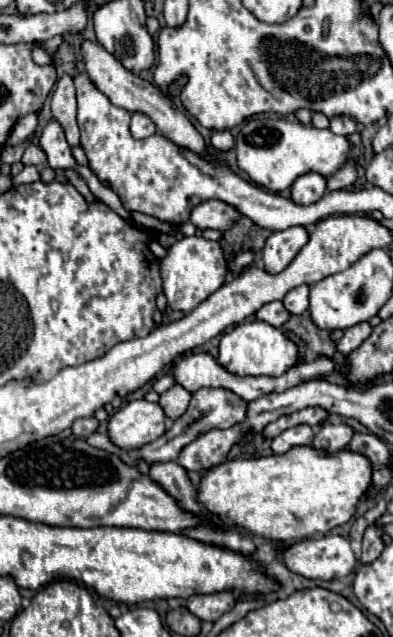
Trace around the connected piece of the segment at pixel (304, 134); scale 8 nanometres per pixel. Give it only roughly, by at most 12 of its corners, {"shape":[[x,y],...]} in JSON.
{"shape":[[251,119],[237,165],[275,193],[305,173],[323,177],[353,147],[331,129]]}

